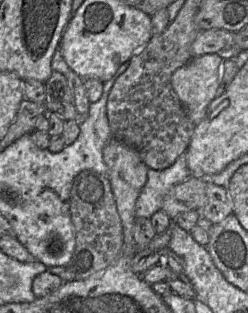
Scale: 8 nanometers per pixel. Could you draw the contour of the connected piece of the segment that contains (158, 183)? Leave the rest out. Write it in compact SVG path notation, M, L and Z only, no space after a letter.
M181 154L175 163L164 170L148 170L147 181L135 205L136 217L150 218L162 209L167 193L177 184L191 177L186 155Z

